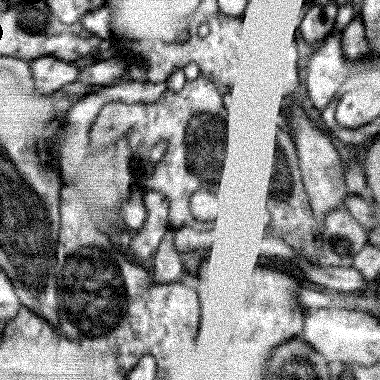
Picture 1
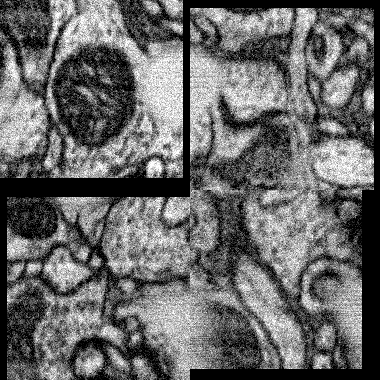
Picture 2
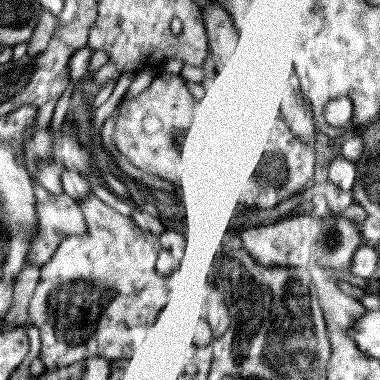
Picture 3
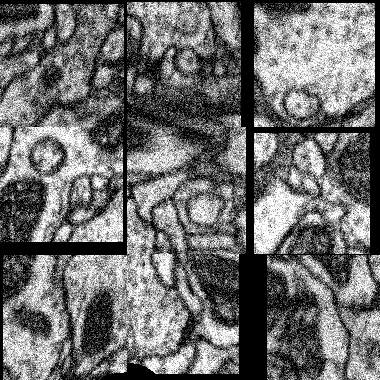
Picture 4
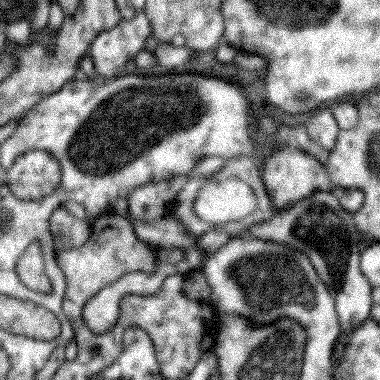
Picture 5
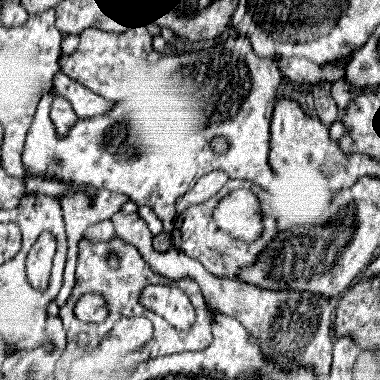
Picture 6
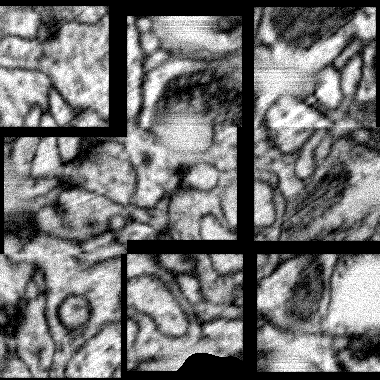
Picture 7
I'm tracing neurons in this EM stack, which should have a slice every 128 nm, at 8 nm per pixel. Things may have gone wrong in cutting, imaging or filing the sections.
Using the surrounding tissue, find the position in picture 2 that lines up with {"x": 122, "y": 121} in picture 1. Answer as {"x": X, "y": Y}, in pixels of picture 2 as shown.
{"x": 124, "y": 326}

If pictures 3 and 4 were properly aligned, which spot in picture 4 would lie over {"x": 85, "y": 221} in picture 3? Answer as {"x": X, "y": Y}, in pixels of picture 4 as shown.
{"x": 100, "y": 201}

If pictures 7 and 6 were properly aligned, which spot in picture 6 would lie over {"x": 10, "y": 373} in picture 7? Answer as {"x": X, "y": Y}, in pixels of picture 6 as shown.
{"x": 18, "y": 373}

